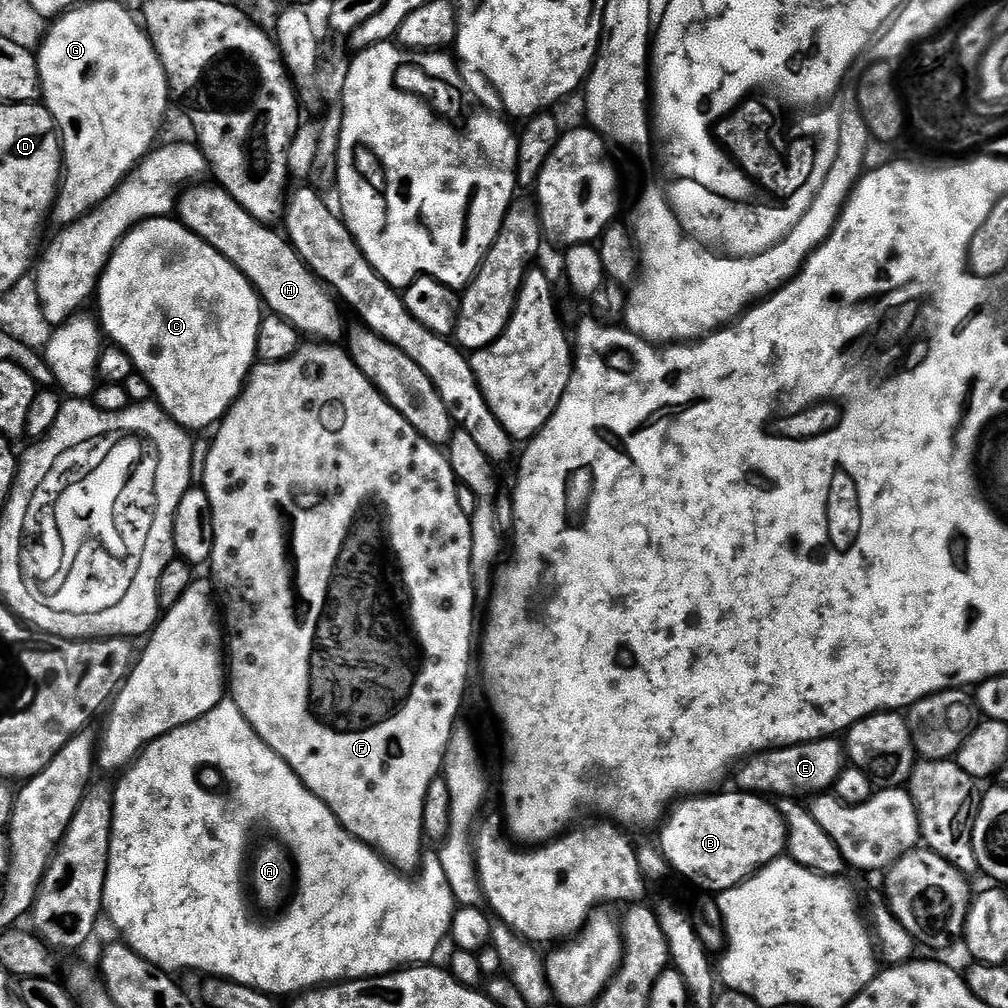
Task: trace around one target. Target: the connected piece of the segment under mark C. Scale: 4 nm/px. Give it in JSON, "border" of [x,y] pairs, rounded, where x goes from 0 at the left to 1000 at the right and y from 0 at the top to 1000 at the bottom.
{"border":[[[156,214],[154,218],[142,218],[140,222],[136,222],[131,229],[124,232],[122,238],[112,248],[107,262],[99,274],[98,294],[99,313],[97,313],[97,320],[102,332],[106,336],[108,333],[111,336],[108,338],[114,344],[125,347],[125,351],[129,351],[132,366],[140,369],[145,375],[145,379],[149,379],[154,400],[163,406],[166,413],[188,427],[206,424],[209,426],[217,421],[226,410],[226,404],[242,388],[246,371],[256,357],[254,344],[256,343],[256,327],[260,316],[260,299],[258,293],[254,291],[253,284],[240,272],[240,268],[236,268],[223,254],[216,252],[216,248],[212,248],[212,244],[208,244],[203,238],[196,236],[196,232],[192,232],[184,222],[180,222],[178,217]]]}

